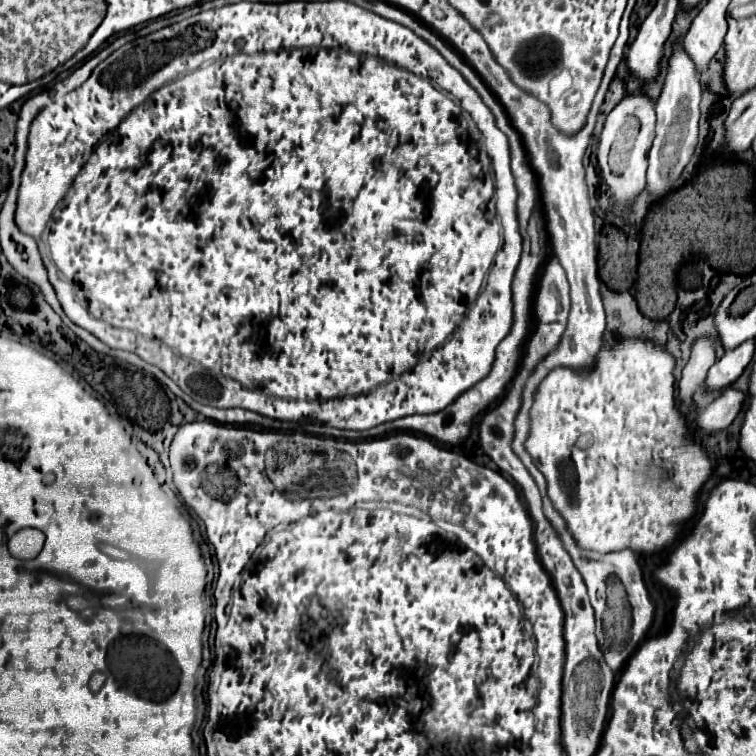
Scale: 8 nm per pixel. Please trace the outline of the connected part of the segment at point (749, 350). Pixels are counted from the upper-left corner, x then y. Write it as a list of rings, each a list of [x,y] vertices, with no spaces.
[[[749,340],[745,342],[743,346],[731,350],[729,354],[725,352],[723,358],[719,358],[711,368],[709,368],[709,374],[707,374],[707,380],[705,380],[705,386],[709,392],[713,390],[723,390],[727,388],[729,384],[733,384],[745,370],[745,366],[751,362],[751,356],[753,356],[753,350],[755,350],[755,340]]]

